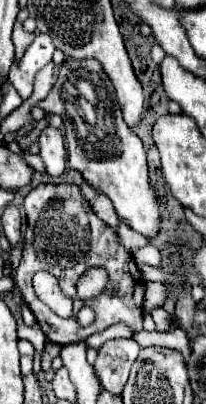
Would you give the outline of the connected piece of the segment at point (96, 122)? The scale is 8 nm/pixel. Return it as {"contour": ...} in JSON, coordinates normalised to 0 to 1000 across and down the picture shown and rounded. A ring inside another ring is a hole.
{"contour":[[[325,146],[209,255],[218,275],[306,290],[345,413],[374,418],[442,463],[539,493],[587,547],[714,587],[714,597],[752,592],[782,567],[782,517],[762,507],[762,478],[723,453],[704,364],[597,300],[558,220],[500,166],[451,146]]]}

